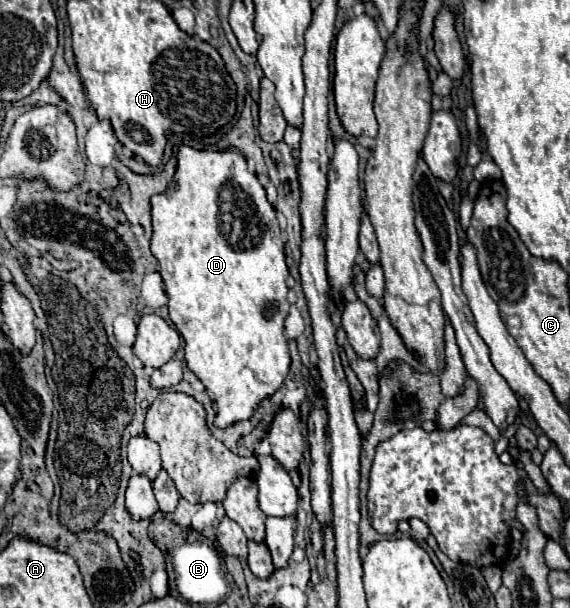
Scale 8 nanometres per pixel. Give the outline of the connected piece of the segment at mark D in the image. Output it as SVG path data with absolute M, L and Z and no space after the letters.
M183 144L177 152L173 182L165 192L151 198L151 216L151 252L159 262L159 272L169 296L169 316L187 344L187 366L217 402L215 426L225 428L237 420L245 420L263 398L271 396L283 384L291 364L283 336L283 322L289 312L289 288L285 284L289 270L275 208L239 148L231 146L211 152Z

